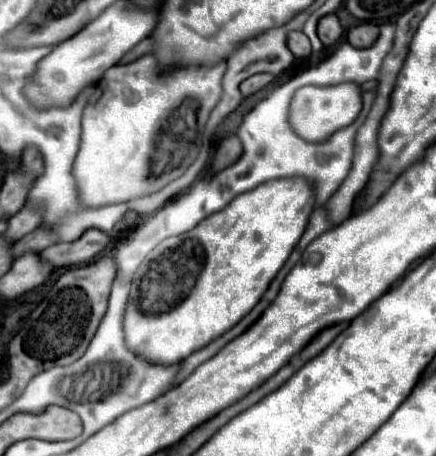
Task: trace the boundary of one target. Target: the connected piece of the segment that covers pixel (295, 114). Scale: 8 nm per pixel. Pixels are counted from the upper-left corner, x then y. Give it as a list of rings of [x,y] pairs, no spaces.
[[[354,82],[338,86],[304,86],[300,88],[290,104],[292,128],[308,142],[322,142],[340,128],[350,126],[362,110],[362,90]]]

